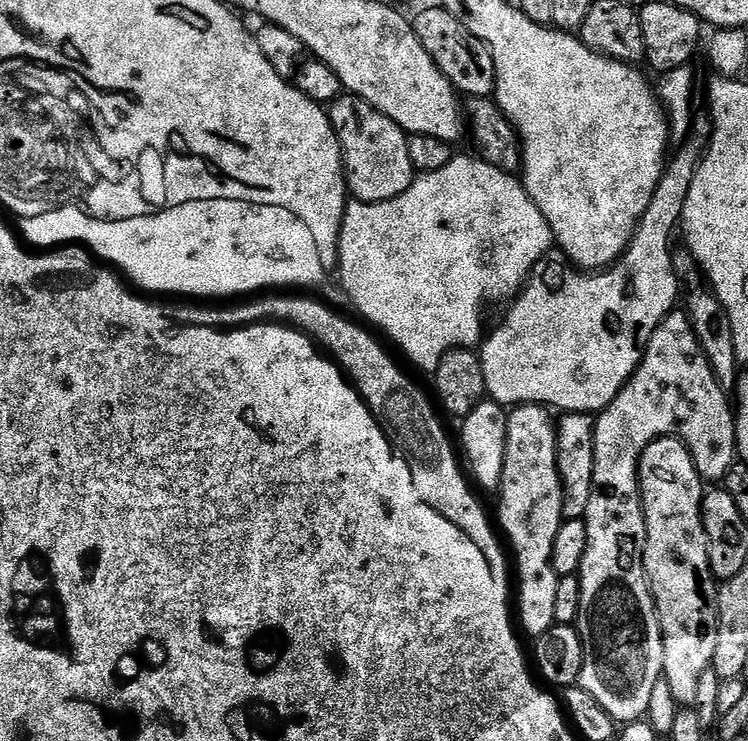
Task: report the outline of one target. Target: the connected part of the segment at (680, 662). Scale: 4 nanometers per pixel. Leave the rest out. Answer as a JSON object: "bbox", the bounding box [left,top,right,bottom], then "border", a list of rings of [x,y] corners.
{"bbox":[640,436,720,706],"border":[[[663,436],[660,440],[650,442],[640,459],[640,504],[644,508],[644,525],[646,526],[646,538],[644,539],[644,572],[648,576],[648,585],[652,591],[652,597],[656,603],[656,613],[660,619],[660,629],[662,630],[662,642],[664,643],[664,675],[663,680],[670,686],[670,692],[673,694],[677,705],[691,706],[696,699],[702,696],[700,683],[702,674],[712,668],[714,662],[714,653],[718,650],[718,630],[720,629],[720,611],[718,610],[718,581],[710,570],[710,554],[708,553],[708,543],[706,542],[706,530],[702,522],[702,502],[706,491],[705,481],[702,479],[701,469],[698,467],[698,461],[692,456],[692,451],[683,444],[670,436]]]}

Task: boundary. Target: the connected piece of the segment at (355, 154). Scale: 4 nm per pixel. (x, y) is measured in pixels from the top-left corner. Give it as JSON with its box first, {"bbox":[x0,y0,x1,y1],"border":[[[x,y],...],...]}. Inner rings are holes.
{"bbox":[334,100,414,204],"border":[[[356,100],[352,103],[353,105],[343,104],[339,105],[341,108],[337,110],[336,116],[334,112],[335,123],[339,125],[335,129],[335,134],[340,139],[340,149],[344,155],[344,175],[351,199],[373,204],[374,202],[386,202],[390,198],[398,198],[398,194],[402,194],[402,190],[409,188],[414,179],[414,169],[410,162],[410,150],[408,149],[408,133],[401,130],[394,122],[390,122],[386,114],[374,110],[374,106],[370,106],[365,100]],[[355,112],[356,128],[348,128],[352,124],[352,115]]]}

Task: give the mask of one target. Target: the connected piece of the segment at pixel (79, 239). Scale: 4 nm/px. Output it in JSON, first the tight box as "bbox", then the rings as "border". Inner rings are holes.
{"bbox":[19,204,325,296],"border":[[[204,204],[201,208],[176,208],[176,212],[156,216],[156,220],[128,220],[128,224],[100,224],[100,220],[88,220],[88,216],[80,216],[80,212],[60,209],[23,217],[19,224],[19,235],[33,249],[83,246],[93,257],[109,260],[104,262],[113,269],[121,268],[137,284],[137,289],[145,288],[140,289],[145,293],[240,296],[243,292],[260,292],[263,288],[316,288],[325,283],[320,279],[320,260],[316,260],[316,244],[312,244],[314,237],[308,236],[308,228],[304,228],[300,220],[292,220],[292,216],[280,212],[280,208],[216,208],[213,204]]]}

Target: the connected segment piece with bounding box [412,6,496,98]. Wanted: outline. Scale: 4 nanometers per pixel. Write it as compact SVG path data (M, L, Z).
M433 6L424 8L412 20L412 28L418 34L418 42L434 58L438 70L442 70L444 77L452 83L457 93L465 97L487 96L491 97L496 91L496 71L494 70L494 58L492 51L486 44L483 44L454 14L450 14L444 8Z

